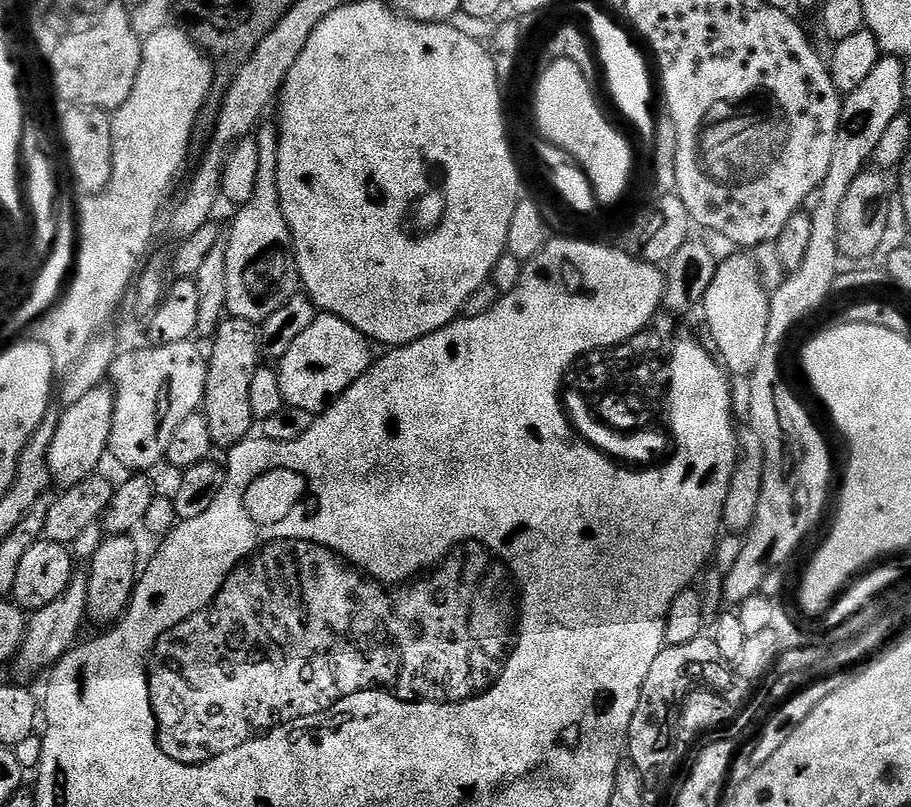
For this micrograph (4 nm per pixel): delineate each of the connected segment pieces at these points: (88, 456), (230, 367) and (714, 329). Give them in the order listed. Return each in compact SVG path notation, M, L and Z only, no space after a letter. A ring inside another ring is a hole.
M101 386L90 390L78 402L67 405L61 411L58 431L54 434L54 443L50 446L48 469L52 475L52 484L63 490L78 486L86 477L93 475L109 451L110 430L114 422L116 394L111 387Z
M237 316L226 318L211 337L212 356L207 357L208 377L202 413L209 422L210 438L217 449L231 450L235 444L249 439L254 428L254 417L250 406L250 388L254 374L262 364L260 329L253 321Z
M748 254L736 255L740 256L728 256L717 263L714 278L710 278L704 288L702 309L715 355L733 377L748 378L758 362L762 362L762 350L766 346L766 334L770 326L772 298L763 284L755 259Z

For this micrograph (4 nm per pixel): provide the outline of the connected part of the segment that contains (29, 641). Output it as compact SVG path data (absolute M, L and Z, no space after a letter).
M80 570L73 575L72 581L66 586L66 590L62 590L62 594L58 594L58 598L54 598L54 602L50 602L50 606L42 606L36 612L31 613L30 619L26 624L24 641L20 643L20 650L14 657L17 674L20 676L36 676L40 671L43 673L57 664L69 650L76 647L81 639L80 631L83 630L84 624L86 625L87 615L88 573L87 571Z

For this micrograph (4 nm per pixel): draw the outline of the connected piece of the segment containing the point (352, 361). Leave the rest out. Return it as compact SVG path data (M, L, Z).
M318 314L310 327L292 343L278 362L285 405L319 414L327 410L373 363L370 341L350 322L337 316Z

